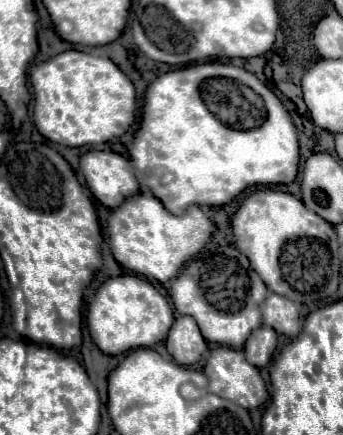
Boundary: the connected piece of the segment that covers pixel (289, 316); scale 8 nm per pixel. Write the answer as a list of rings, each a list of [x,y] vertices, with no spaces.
[[[269,293],[269,297],[263,301],[261,315],[263,315],[263,325],[273,327],[277,333],[283,333],[291,339],[295,339],[301,333],[299,311],[295,303],[287,297]]]

